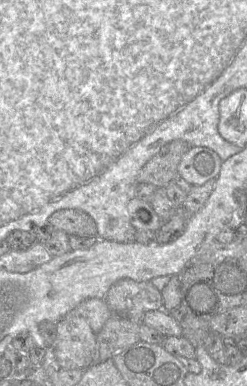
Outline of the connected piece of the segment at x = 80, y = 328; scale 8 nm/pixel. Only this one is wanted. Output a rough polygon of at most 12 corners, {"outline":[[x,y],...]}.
{"outline":[[81,302],[57,322],[54,364],[85,370],[112,312]]}

